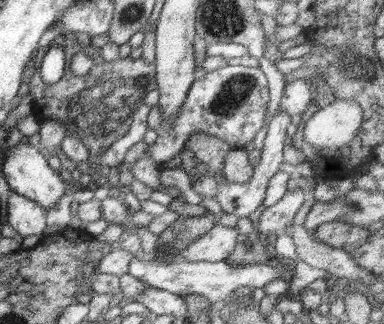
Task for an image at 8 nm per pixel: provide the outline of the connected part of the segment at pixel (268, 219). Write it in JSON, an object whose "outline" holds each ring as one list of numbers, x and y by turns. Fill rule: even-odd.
{"outline":[[295,189,288,191,276,204,266,208,258,219,258,231,262,237,284,233,286,224,293,221,302,203,304,203,304,193]]}

